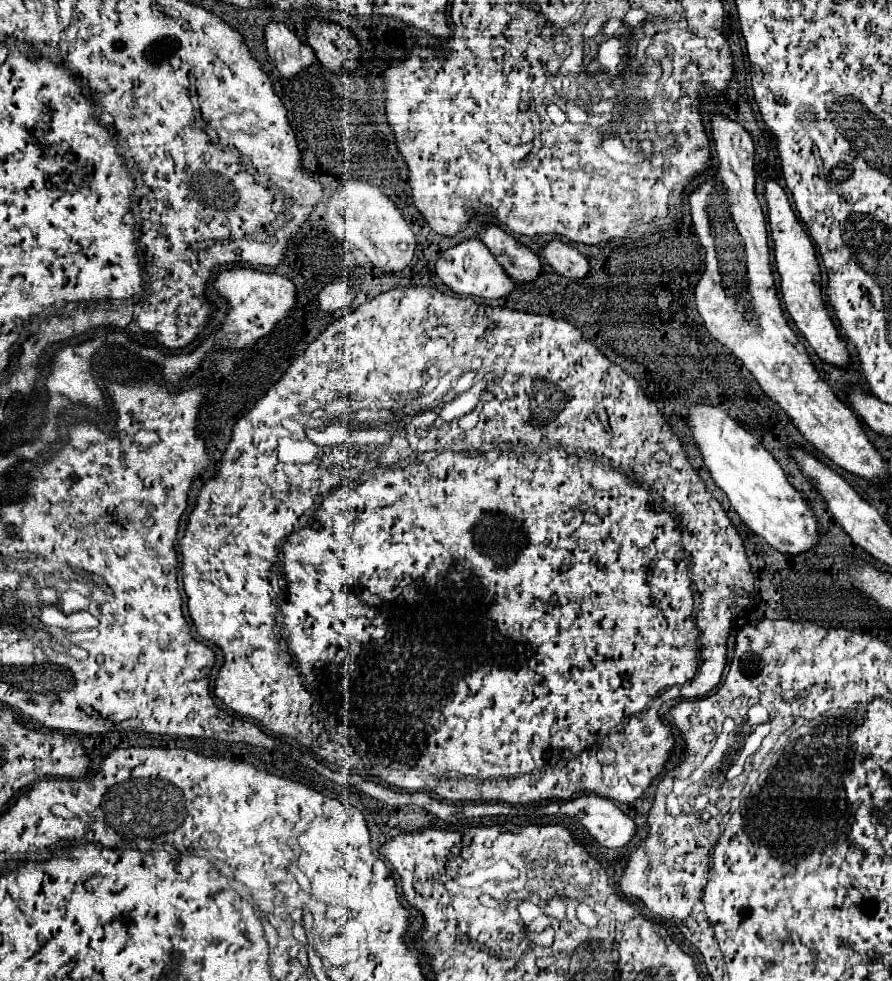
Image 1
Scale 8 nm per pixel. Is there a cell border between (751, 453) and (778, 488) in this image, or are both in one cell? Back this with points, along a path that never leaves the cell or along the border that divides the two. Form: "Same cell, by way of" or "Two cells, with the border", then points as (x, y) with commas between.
Same cell, by way of (758, 473)

